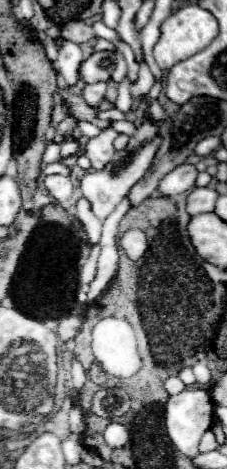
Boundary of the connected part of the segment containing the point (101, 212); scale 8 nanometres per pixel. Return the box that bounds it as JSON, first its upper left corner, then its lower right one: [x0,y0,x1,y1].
[81,121,161,219]

